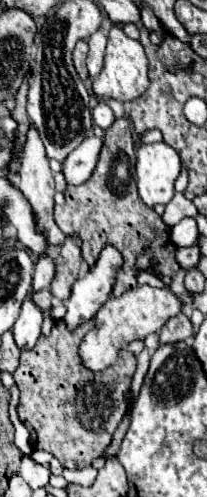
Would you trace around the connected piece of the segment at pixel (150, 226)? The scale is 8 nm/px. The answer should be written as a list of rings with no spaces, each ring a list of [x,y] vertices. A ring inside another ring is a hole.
[[[116,119],[104,133],[104,145],[98,165],[92,177],[78,187],[64,191],[66,203],[56,205],[54,221],[66,235],[78,235],[82,239],[82,257],[88,265],[94,265],[102,247],[112,243],[124,257],[124,265],[118,269],[112,297],[120,297],[128,289],[136,287],[138,271],[150,269],[150,259],[156,259],[156,267],[162,275],[174,277],[180,265],[174,259],[176,245],[170,241],[170,227],[160,219],[154,209],[142,203],[136,189],[136,149],[132,141],[130,119]]]

